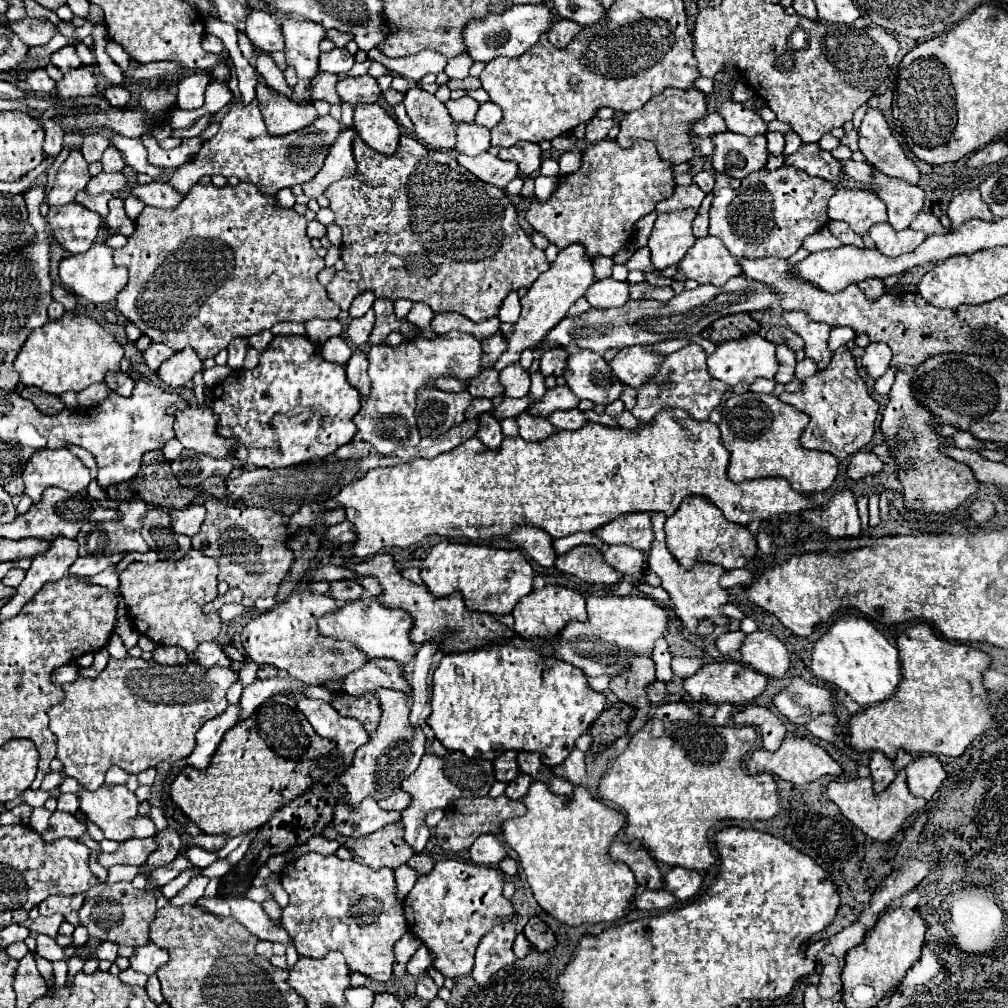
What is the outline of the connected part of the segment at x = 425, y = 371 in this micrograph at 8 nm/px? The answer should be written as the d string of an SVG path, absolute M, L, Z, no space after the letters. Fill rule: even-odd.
M451 330L435 338L415 336L403 340L399 346L377 344L369 348L369 378L371 394L361 402L359 412L353 416L353 424L363 442L369 442L381 456L389 456L395 448L417 446L421 436L415 424L415 400L417 392L427 386L435 386L435 378L447 376L461 382L469 382L479 376L483 348L481 342L465 332Z

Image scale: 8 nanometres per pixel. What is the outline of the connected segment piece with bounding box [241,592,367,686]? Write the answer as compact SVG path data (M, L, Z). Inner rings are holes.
M295 592L287 602L281 602L275 610L263 612L255 616L241 632L241 642L245 654L257 664L273 664L275 668L283 668L289 676L305 682L321 686L329 678L343 678L349 672L361 668L367 660L359 648L347 642L337 642L325 638L317 630L317 618L333 612L339 604L331 600L327 594L313 594L313 592Z

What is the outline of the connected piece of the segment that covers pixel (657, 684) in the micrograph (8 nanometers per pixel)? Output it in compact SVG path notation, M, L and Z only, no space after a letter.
M655 680L647 689L647 695L651 703L661 705L667 696L666 683Z

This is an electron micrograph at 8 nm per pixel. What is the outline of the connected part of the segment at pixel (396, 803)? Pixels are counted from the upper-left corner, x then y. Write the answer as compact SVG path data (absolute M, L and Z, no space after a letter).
M401 790L401 792L397 792L397 794L389 796L389 798L383 798L383 800L379 800L377 804L379 804L383 810L397 810L397 812L401 812L403 808L407 808L407 806L409 806L409 802L411 802L409 794Z

